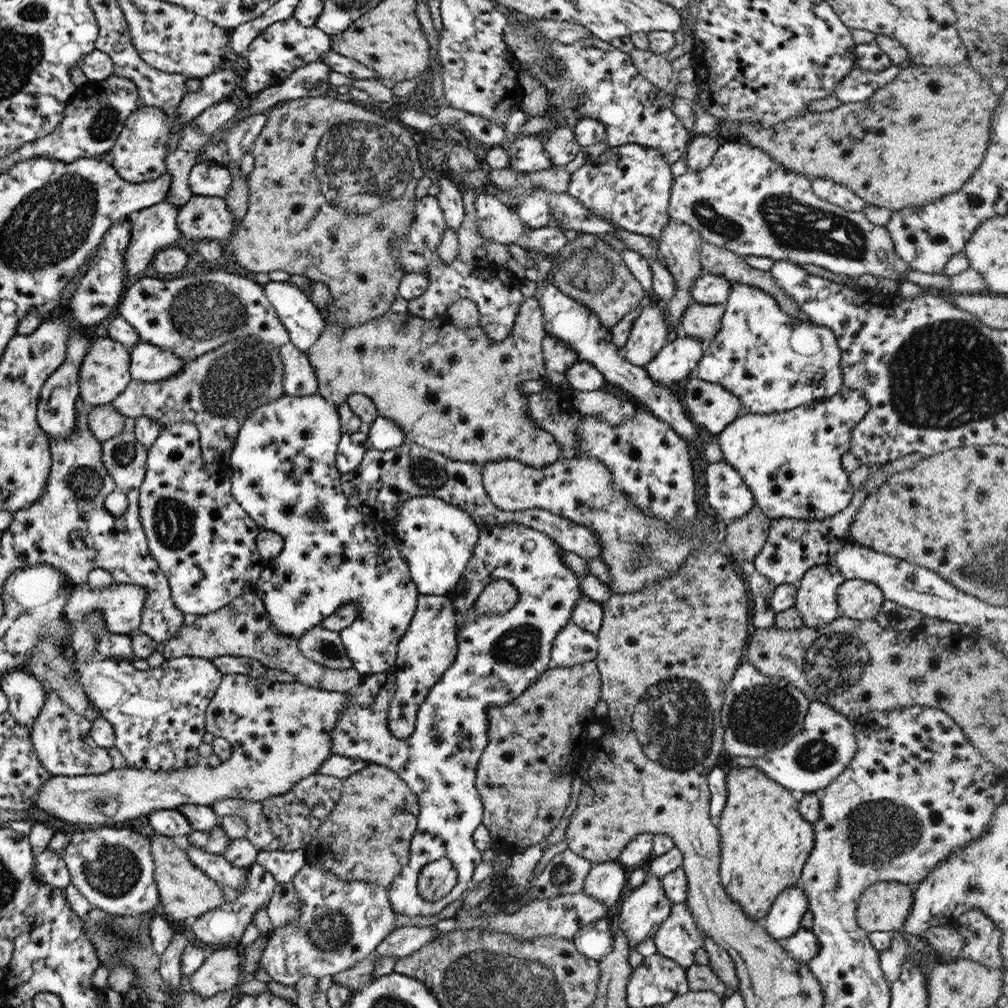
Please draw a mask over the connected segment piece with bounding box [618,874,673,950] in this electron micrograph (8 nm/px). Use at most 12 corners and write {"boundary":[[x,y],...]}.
{"boundary":[[648,874],[620,906],[619,930],[634,950],[671,913],[660,878]]}

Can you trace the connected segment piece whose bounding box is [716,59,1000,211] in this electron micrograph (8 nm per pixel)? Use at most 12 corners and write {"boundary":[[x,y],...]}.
{"boundary":[[967,59],[771,130],[778,164],[894,211],[958,192],[1000,97]]}

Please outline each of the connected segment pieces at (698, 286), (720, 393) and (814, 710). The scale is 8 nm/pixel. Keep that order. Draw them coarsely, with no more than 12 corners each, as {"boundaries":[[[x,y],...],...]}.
{"boundaries":[[[704,272],[692,284],[691,300],[724,304],[732,282]],[[691,375],[682,402],[712,435],[744,411],[716,382]],[[812,701],[803,730],[754,768],[798,796],[853,761],[852,719]]]}

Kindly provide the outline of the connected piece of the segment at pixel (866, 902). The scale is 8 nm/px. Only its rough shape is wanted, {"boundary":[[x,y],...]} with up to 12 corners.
{"boundary":[[877,882],[858,902],[867,933],[900,931],[912,885]]}

